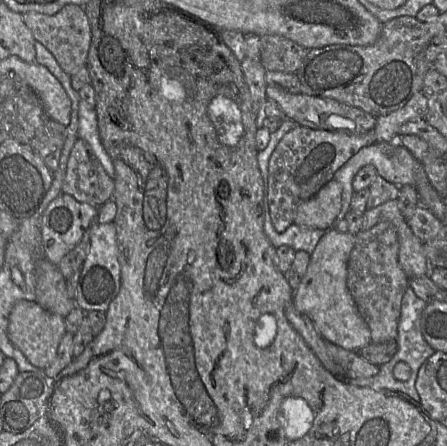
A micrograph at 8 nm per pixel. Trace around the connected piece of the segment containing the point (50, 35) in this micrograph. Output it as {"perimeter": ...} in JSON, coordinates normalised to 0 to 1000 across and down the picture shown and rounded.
{"perimeter":[[[150,9],[121,34],[67,25],[49,29],[49,36],[78,90],[105,108],[150,166],[161,168],[179,150],[195,143],[204,99],[204,61],[186,16]]]}

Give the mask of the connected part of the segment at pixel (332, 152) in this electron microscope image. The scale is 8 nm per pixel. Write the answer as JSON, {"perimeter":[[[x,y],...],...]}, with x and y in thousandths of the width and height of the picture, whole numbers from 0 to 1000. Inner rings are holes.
{"perimeter":[[[940,204],[895,244],[843,262],[837,287],[812,300],[698,289],[676,280],[642,296],[602,359],[600,455],[615,516],[624,522],[640,518],[658,500],[667,462],[747,401],[754,381],[808,332],[839,321],[888,316],[895,285],[913,271],[951,267],[955,244],[957,224],[946,204]]]}

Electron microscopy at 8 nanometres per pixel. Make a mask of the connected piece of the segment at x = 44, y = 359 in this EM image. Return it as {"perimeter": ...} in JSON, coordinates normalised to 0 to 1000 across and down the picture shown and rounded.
{"perimeter":[[[43,673],[20,704],[16,735],[20,762],[56,796],[72,818],[89,827],[101,830],[121,812],[130,776],[145,747],[145,715],[130,704],[101,695],[78,675]]]}

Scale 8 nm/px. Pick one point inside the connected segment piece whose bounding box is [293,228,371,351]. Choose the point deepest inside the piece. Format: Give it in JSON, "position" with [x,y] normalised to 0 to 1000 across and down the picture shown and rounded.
{"position":[723,661]}

